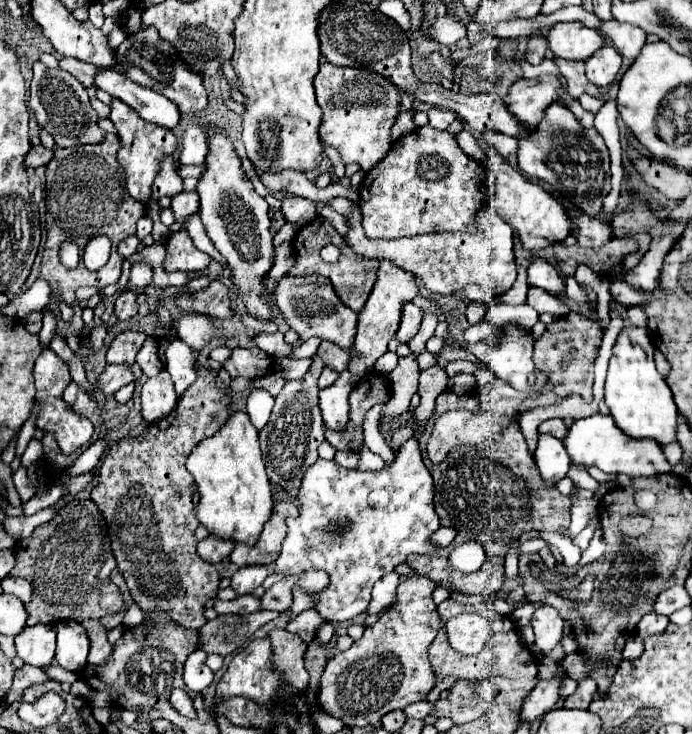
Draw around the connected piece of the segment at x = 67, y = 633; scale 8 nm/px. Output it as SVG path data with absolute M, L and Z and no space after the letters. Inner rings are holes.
M59 622L57 624L57 652L55 662L67 672L79 674L87 666L89 638L79 622Z

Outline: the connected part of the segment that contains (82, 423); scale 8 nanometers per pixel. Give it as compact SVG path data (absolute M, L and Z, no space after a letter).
M43 350L37 358L37 362L35 362L35 372L33 374L35 374L35 384L37 384L37 402L41 404L37 426L47 430L47 432L55 432L55 438L57 438L63 454L71 454L77 448L85 446L89 442L91 434L93 434L93 424L87 418L71 412L61 398L63 390L71 382L69 368L63 364L63 360L59 360L59 356L53 350Z

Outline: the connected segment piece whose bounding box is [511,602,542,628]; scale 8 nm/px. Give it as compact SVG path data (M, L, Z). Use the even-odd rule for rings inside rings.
M528 602L522 607L516 608L512 612L511 619L515 624L521 628L530 624L531 616L534 614L535 610L539 608L542 603L539 602Z

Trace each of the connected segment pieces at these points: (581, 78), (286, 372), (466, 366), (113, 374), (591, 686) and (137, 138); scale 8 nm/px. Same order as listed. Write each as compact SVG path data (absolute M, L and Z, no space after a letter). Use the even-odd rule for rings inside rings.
M555 60L555 64L559 66L559 72L565 76L567 86L565 90L569 92L569 96L577 96L581 92L587 92L591 96L601 96L599 88L593 86L591 82L587 82L585 76L585 62L569 62L569 60ZM579 88L579 90L577 90Z
M281 358L272 367L272 371L286 380L298 379L307 373L312 361L312 358L295 360L293 358Z
M457 360L449 363L444 370L448 377L451 377L461 372L466 373L466 370L469 370L471 371L471 373L474 373L476 372L476 370L478 370L478 367L472 362L466 362L465 360Z
M107 366L99 380L97 380L97 390L105 396L111 396L115 390L119 390L121 386L129 384L129 382L135 382L143 376L141 368L139 366L133 366L133 368L127 368L127 366Z
M583 678L583 680L579 680L577 690L575 690L571 696L565 698L563 706L565 706L565 708L583 708L583 710L587 710L587 706L589 706L589 702L593 700L593 694L595 694L595 692L597 692L595 680Z
M113 98L113 102L111 102L109 120L115 124L117 136L119 136L119 142L121 142L121 148L117 152L117 162L123 166L123 170L127 174L127 190L135 200L143 202L145 208L151 208L153 180L159 174L161 162L167 156L175 156L175 152L179 148L179 140L173 134L173 130L167 130L163 126L155 126L155 124L139 118L139 114L135 114L135 110L131 110L131 106L121 102L119 98L117 100Z

